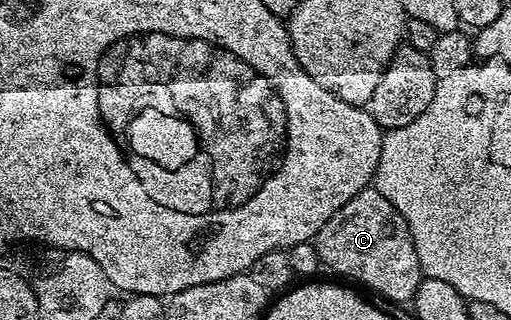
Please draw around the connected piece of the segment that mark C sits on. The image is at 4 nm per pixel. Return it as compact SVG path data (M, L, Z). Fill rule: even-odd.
M375 187L358 191L358 195L350 199L350 203L342 203L342 207L338 207L338 211L334 211L330 219L326 219L326 223L314 238L314 244L320 256L320 264L325 270L333 269L340 276L337 278L347 279L349 282L357 281L352 283L357 286L365 285L366 288L381 293L388 303L411 302L412 296L418 291L422 274L418 263L418 251L414 251L410 227L406 227L406 219L402 219L394 203L390 203L390 199L386 199Z

